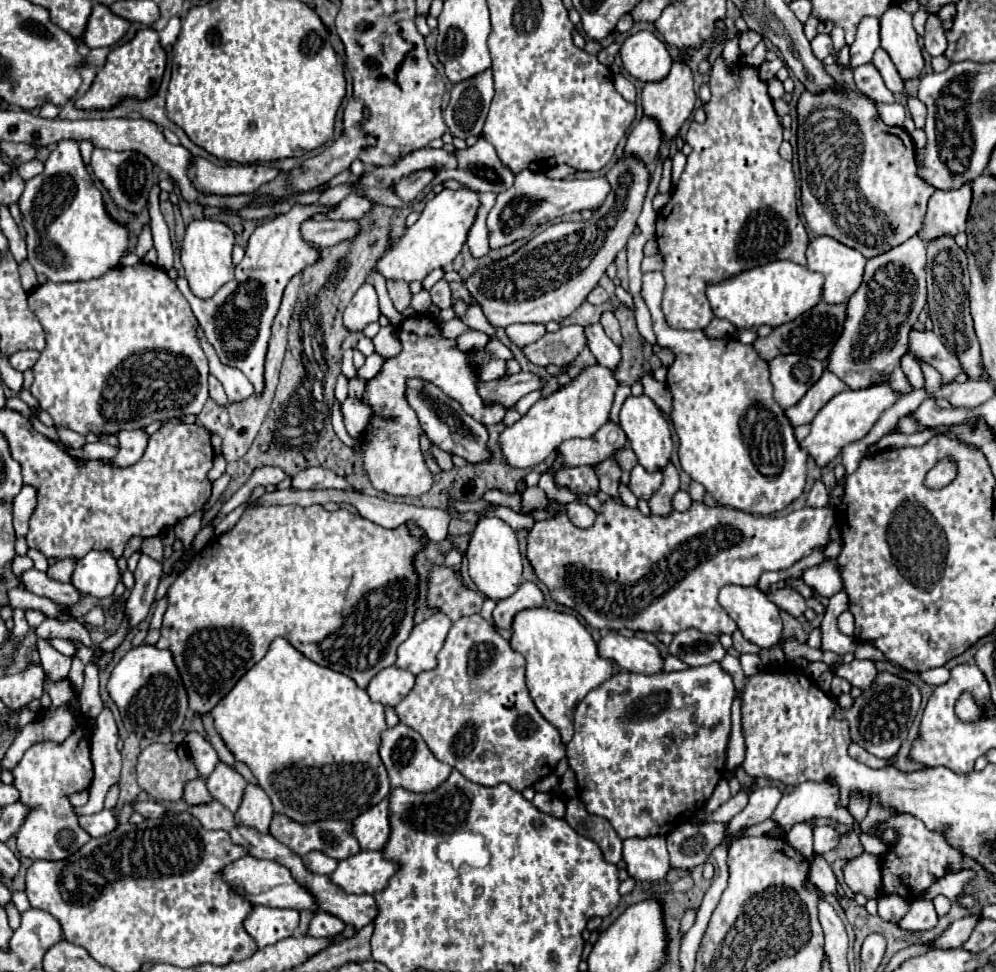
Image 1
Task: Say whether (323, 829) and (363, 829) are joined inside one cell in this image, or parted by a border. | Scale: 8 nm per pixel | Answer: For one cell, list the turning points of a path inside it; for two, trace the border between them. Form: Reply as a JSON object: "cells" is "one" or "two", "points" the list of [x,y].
{"cells":"two","points":[[353,821],[352,830],[354,836],[358,839],[358,842],[360,843],[361,851]]}

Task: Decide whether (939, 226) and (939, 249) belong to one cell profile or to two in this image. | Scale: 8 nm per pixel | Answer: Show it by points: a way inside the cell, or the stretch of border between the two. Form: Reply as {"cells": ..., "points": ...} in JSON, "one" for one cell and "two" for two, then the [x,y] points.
{"cells":"two","points":[[927,243],[932,243],[934,240],[937,239],[943,239],[944,236],[954,237]]}

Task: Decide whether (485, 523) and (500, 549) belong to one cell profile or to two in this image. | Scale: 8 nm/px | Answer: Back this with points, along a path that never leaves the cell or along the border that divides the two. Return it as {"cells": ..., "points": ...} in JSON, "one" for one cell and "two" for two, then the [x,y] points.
{"cells":"one","points":[[499,536]]}

